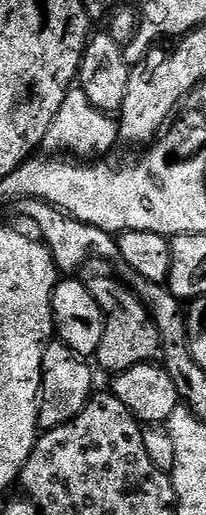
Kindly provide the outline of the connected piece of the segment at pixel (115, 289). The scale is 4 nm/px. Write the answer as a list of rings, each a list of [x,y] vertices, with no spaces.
[[[113,275],[88,278],[87,284],[91,295],[95,295],[95,303],[99,303],[105,316],[103,343],[99,343],[97,348],[96,364],[101,364],[109,375],[116,375],[136,365],[152,362],[156,358],[153,356],[161,353],[161,336],[147,307],[143,307],[137,294],[125,286],[124,281]]]

